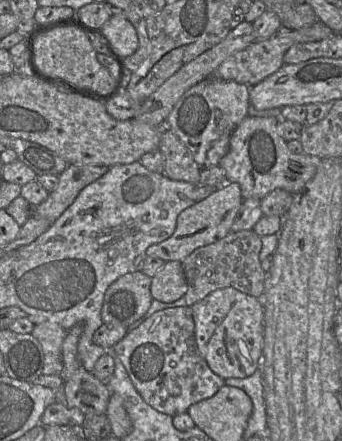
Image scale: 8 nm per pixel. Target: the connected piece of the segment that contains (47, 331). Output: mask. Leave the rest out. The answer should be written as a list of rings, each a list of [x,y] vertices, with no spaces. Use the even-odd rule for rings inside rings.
[[[53,322],[34,325],[31,335],[38,340],[44,354],[42,374],[56,373],[61,376],[63,370],[62,344],[66,333],[60,325]]]

